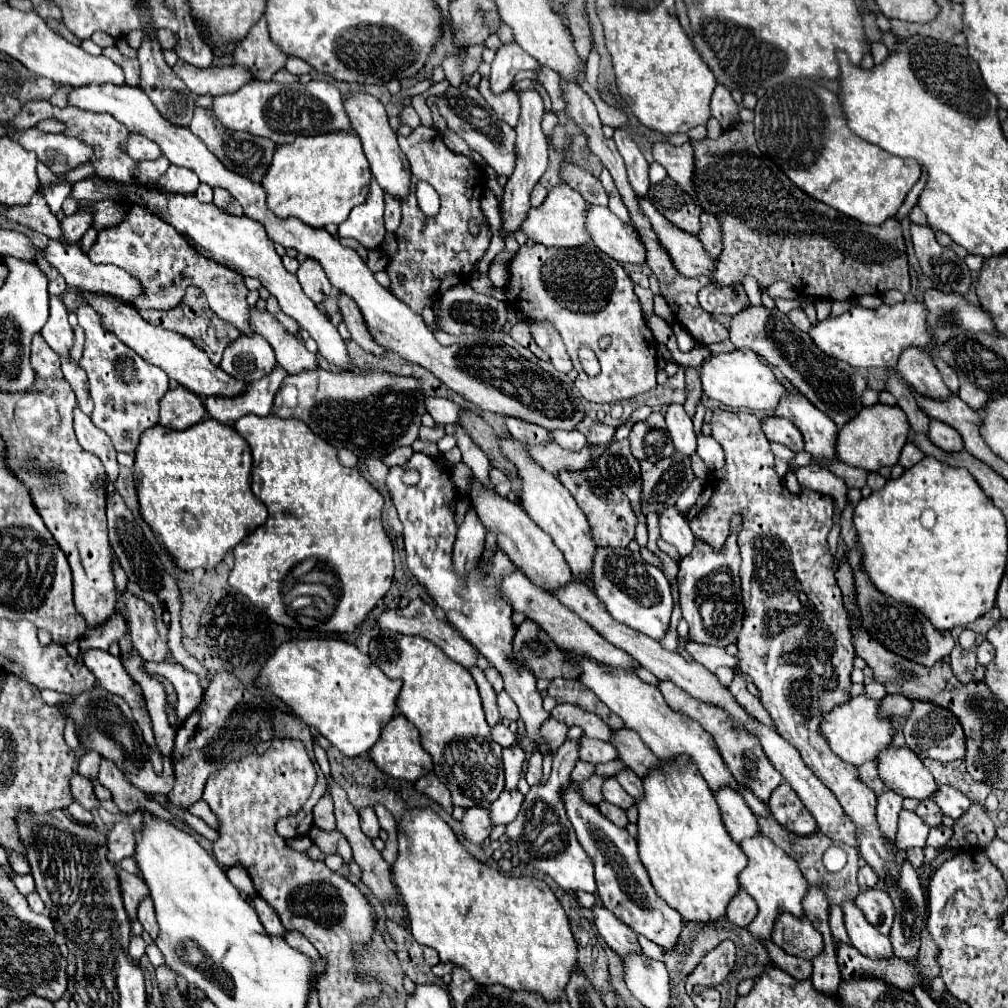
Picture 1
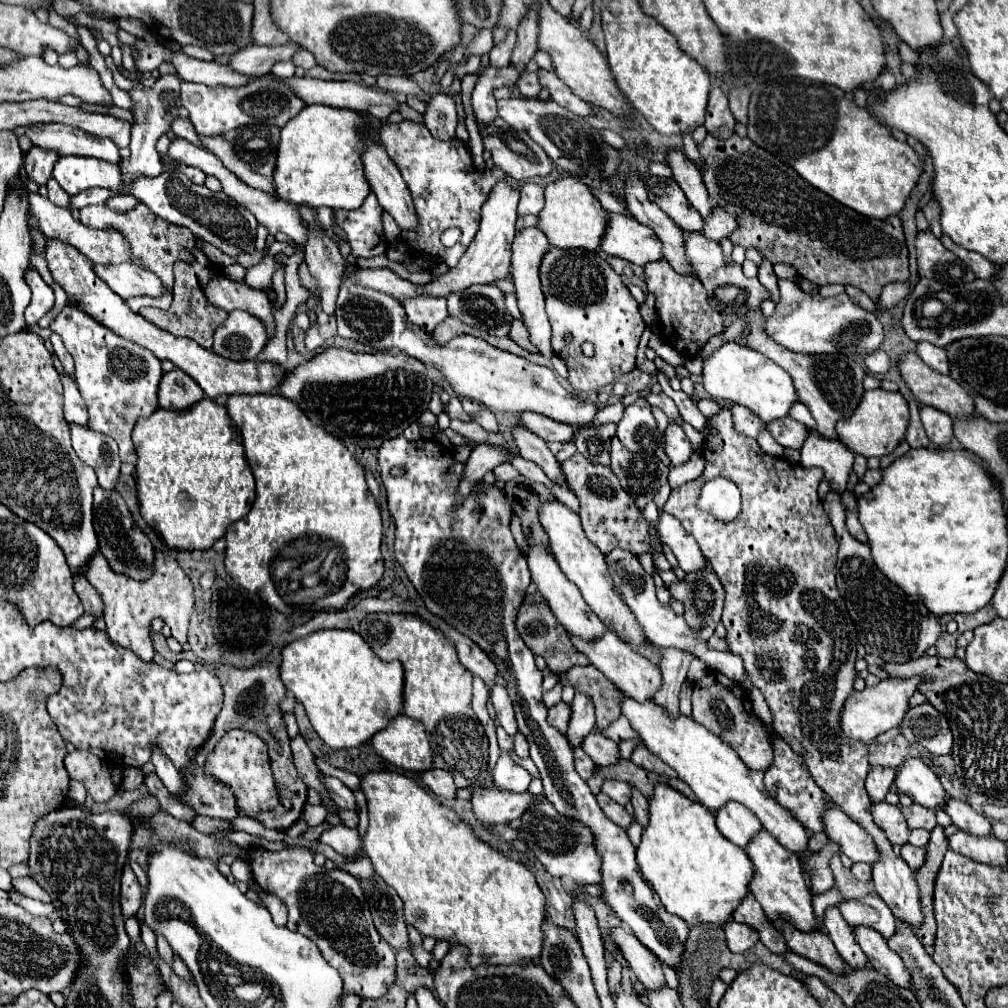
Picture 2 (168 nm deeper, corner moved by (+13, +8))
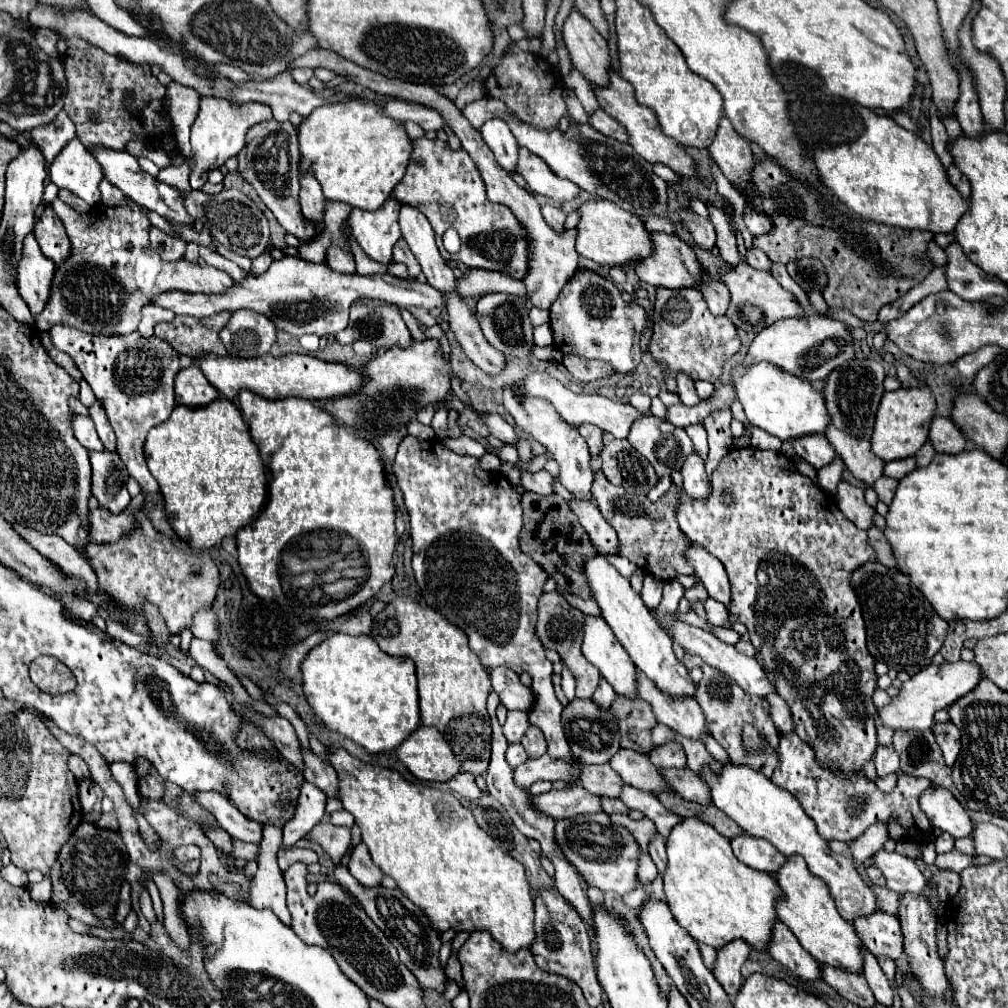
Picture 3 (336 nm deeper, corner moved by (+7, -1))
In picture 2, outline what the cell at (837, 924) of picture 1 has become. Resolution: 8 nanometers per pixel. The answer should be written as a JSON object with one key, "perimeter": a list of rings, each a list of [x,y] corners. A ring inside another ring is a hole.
{"perimeter":[[[836,906],[828,908],[824,914],[824,928],[830,940],[834,942],[838,954],[846,960],[852,970],[864,970],[870,966],[866,954],[862,954],[860,946],[856,946],[856,938],[852,934],[852,926],[846,924],[840,910]]]}

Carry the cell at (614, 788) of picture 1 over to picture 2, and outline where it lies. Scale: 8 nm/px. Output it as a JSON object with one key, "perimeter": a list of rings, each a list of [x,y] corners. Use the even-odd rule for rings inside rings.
{"perimeter":[[[606,780],[602,786],[602,792],[608,794],[614,802],[618,804],[626,804],[630,800],[628,794],[628,782],[620,782],[620,780]]]}

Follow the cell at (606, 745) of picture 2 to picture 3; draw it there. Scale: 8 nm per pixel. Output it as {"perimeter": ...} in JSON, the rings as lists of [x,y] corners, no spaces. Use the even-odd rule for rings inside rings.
{"perimeter":[[[620,749],[610,761],[610,767],[622,777],[624,783],[634,785],[648,793],[666,791],[666,783],[662,783],[662,777],[658,775],[658,769],[648,761],[646,755],[630,749]]]}

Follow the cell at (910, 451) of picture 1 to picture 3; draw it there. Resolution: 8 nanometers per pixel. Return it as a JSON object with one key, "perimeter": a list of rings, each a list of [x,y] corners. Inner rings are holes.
{"perimeter":[[[906,457],[905,459],[900,459],[900,461],[886,463],[886,465],[884,465],[884,475],[894,477],[894,479],[900,479],[900,477],[908,475],[910,469],[914,469],[914,467],[916,467],[915,457]]]}

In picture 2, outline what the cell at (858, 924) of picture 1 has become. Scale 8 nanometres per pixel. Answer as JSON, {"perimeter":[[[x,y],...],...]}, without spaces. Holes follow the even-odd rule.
{"perimeter":[[[854,928],[856,932],[856,940],[860,944],[860,948],[864,950],[864,954],[868,956],[872,968],[876,968],[880,974],[886,974],[888,980],[892,980],[896,986],[904,986],[908,990],[912,990],[912,978],[910,972],[906,970],[900,954],[894,954],[894,950],[888,948],[886,940],[880,938],[880,934],[876,934],[876,930],[870,928]]]}

